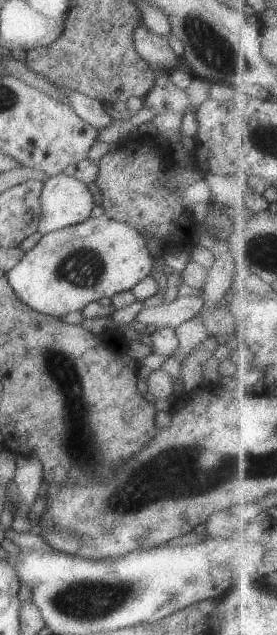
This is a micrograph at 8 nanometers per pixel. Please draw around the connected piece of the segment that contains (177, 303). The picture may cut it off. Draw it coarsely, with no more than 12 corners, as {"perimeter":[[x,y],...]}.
{"perimeter":[[203,295],[142,306],[136,321],[148,330],[174,329],[199,313]]}

